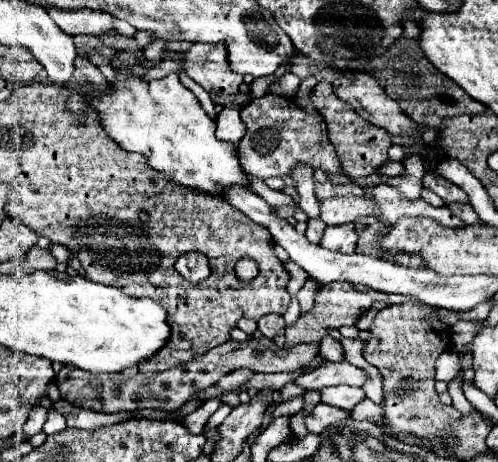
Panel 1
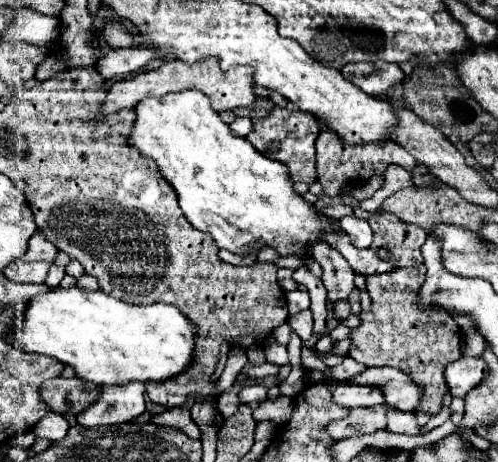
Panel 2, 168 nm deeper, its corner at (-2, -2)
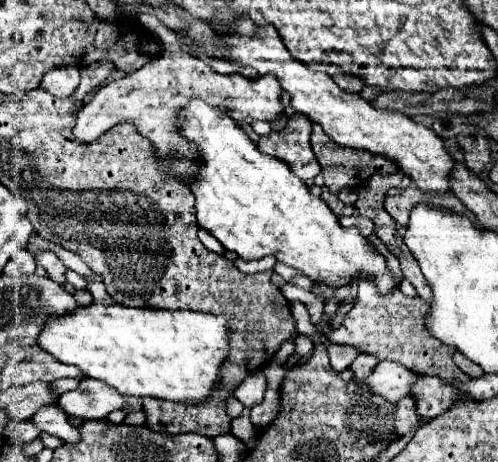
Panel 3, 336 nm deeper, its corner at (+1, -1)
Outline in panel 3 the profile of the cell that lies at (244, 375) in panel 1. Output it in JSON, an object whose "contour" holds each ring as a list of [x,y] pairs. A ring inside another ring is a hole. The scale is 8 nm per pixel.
{"contour":[[[325,339],[325,345],[329,349],[329,359],[335,371],[345,371],[351,367],[351,363],[355,361],[355,357],[361,353],[359,349],[349,349],[347,345],[337,345],[329,339]]]}

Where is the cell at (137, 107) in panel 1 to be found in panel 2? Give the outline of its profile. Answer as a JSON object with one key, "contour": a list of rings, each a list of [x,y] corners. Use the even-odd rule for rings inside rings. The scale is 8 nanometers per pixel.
{"contour":[[[182,90],[160,98],[144,98],[134,112],[136,122],[132,126],[132,134],[128,136],[128,144],[142,156],[154,160],[158,172],[176,190],[186,220],[196,230],[208,232],[220,248],[234,254],[246,254],[250,246],[260,242],[274,246],[280,256],[298,254],[306,258],[306,246],[324,240],[324,230],[330,226],[320,222],[316,208],[292,190],[288,168],[280,162],[264,158],[246,138],[232,136],[228,124],[224,124],[218,118],[218,112],[210,108],[206,94],[198,90]]]}

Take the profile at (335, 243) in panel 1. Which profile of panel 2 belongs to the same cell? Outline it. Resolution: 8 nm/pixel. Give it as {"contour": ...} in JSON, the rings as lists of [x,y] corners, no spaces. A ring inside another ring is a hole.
{"contour":[[[342,218],[340,226],[352,238],[352,244],[356,248],[370,248],[370,244],[372,244],[372,230],[370,230],[366,220],[360,220],[360,218]]]}

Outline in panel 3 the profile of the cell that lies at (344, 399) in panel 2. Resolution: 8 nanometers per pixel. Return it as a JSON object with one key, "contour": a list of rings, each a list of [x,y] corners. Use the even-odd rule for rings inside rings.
{"contour":[[[381,361],[377,369],[365,379],[365,385],[375,395],[381,395],[383,399],[397,403],[401,397],[407,397],[411,393],[411,385],[415,383],[415,373],[407,367],[393,363],[393,361]]]}

